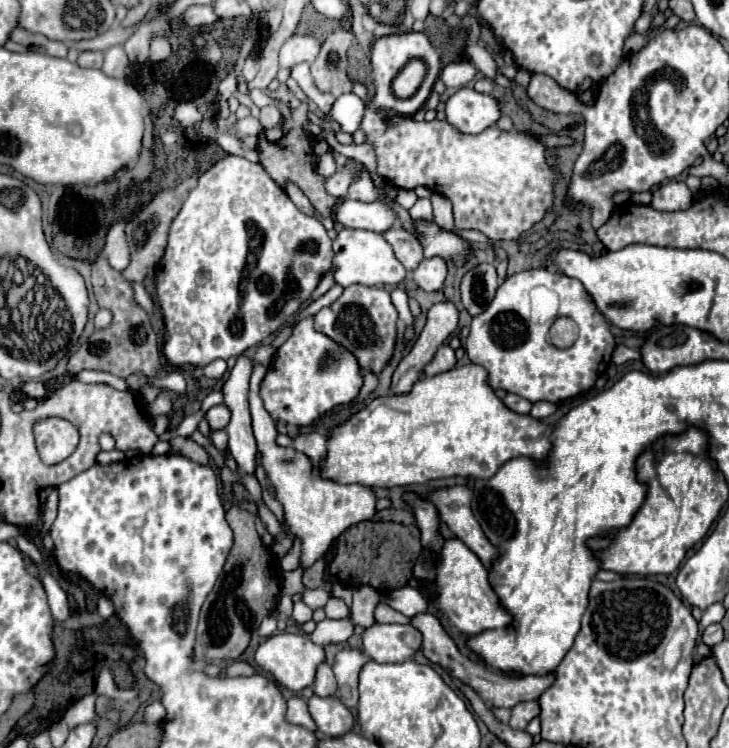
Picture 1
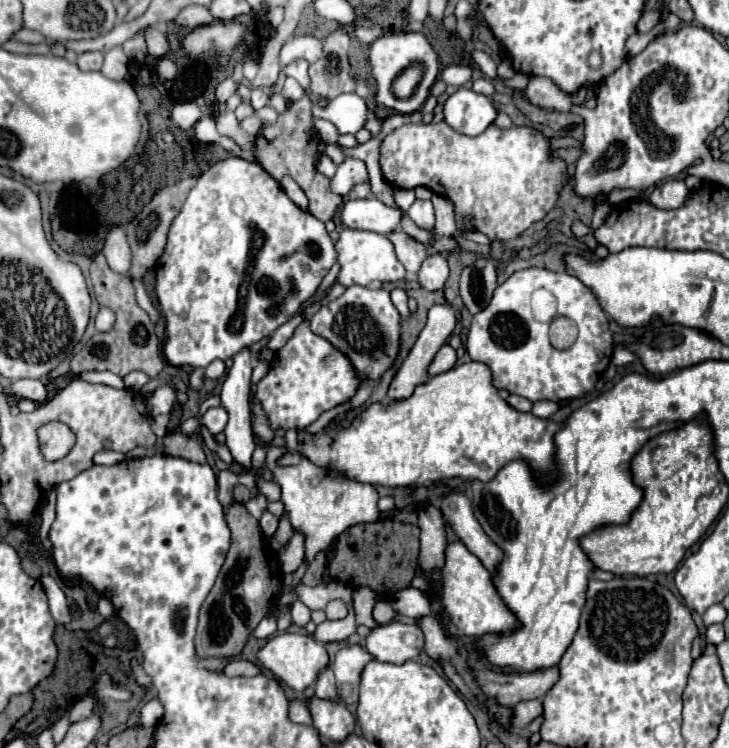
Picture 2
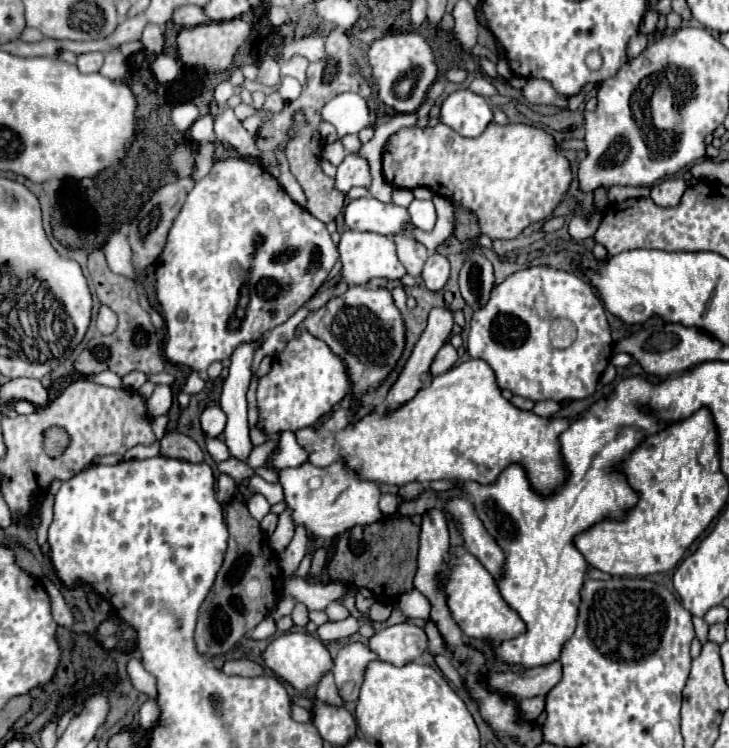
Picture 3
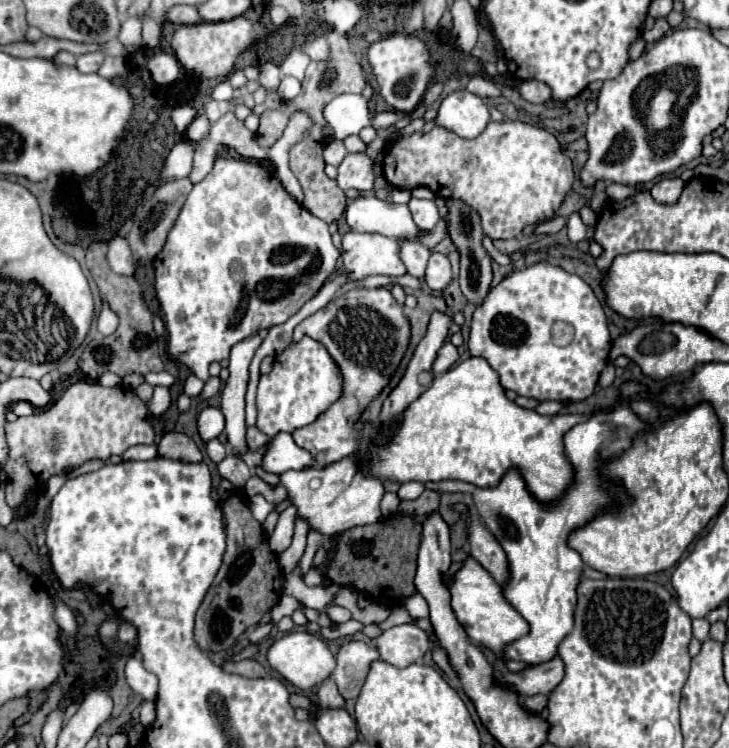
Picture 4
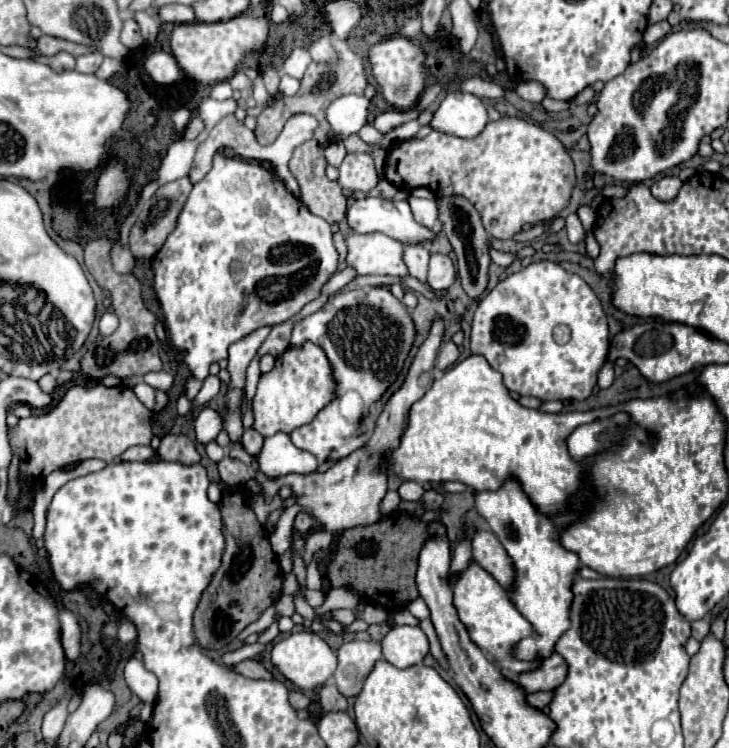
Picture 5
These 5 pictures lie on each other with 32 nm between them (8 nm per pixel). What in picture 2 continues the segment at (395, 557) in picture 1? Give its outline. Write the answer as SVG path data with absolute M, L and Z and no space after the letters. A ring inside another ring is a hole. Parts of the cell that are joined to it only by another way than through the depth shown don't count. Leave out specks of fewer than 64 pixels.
M384 518L372 524L366 524L366 554L364 554L364 524L348 528L348 532L342 532L336 540L336 554L332 562L328 564L328 572L334 580L350 584L354 588L368 586L374 592L378 592L380 600L392 600L388 598L394 590L394 596L400 590L410 588L412 578L416 574L416 558L418 558L418 526L414 524L402 524L392 518Z

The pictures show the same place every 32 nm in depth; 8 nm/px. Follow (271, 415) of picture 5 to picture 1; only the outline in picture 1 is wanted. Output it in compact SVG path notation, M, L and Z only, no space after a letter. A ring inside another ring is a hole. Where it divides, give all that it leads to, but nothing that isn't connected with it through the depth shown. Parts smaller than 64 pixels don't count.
M304 318L296 324L292 336L276 350L276 356L260 382L260 398L274 422L282 420L286 426L298 428L308 426L334 406L356 398L362 386L362 370L356 360L352 360L352 354L332 344L328 336L316 332L312 318Z

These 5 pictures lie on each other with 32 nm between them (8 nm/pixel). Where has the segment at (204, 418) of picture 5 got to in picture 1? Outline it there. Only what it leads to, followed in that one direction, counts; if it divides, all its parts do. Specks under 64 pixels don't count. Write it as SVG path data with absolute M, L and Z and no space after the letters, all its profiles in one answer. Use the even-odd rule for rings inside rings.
M224 404L220 406L214 406L206 412L206 422L210 426L210 430L222 430L230 420L230 412L228 408L224 408Z

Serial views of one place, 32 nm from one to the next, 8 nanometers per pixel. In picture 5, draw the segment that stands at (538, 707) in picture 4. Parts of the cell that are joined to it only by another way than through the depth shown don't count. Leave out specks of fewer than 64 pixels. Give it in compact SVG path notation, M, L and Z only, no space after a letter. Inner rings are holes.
M548 690L548 692L534 692L534 694L528 694L528 702L534 706L534 708L546 708L550 704L550 700L554 698L554 690Z

